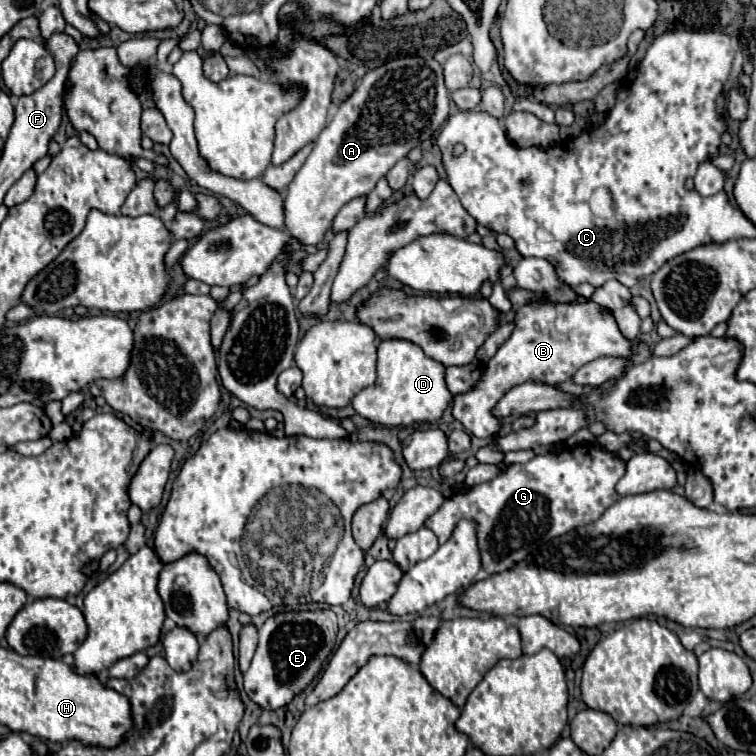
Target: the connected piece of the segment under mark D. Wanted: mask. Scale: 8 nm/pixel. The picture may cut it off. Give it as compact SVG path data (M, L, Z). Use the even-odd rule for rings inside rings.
M388 339L378 345L376 383L362 389L354 399L354 411L370 423L384 427L408 427L414 423L432 423L442 417L452 401L452 393L444 383L444 365L426 357L424 351L400 339Z

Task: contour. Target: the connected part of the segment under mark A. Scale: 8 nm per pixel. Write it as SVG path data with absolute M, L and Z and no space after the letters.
M402 57L384 63L374 71L368 71L360 79L354 93L334 111L332 121L318 135L306 163L300 167L300 171L288 185L288 193L284 197L286 233L300 245L322 243L332 219L342 205L356 197L368 195L376 187L376 183L392 169L392 165L406 157L410 149L434 135L434 131L448 119L448 103L450 99L442 79L440 63L432 57L418 57L418 61L416 57Z

